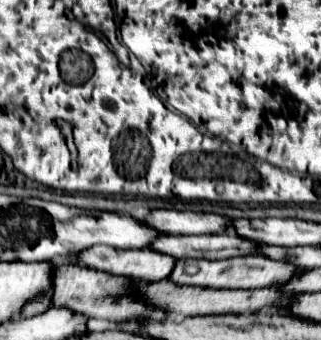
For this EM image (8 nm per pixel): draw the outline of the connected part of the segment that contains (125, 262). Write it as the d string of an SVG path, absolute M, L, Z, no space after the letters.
M89 247L89 251L79 251L77 259L81 265L105 271L111 275L121 275L127 279L167 279L175 267L175 259L149 249L115 249L115 247Z

